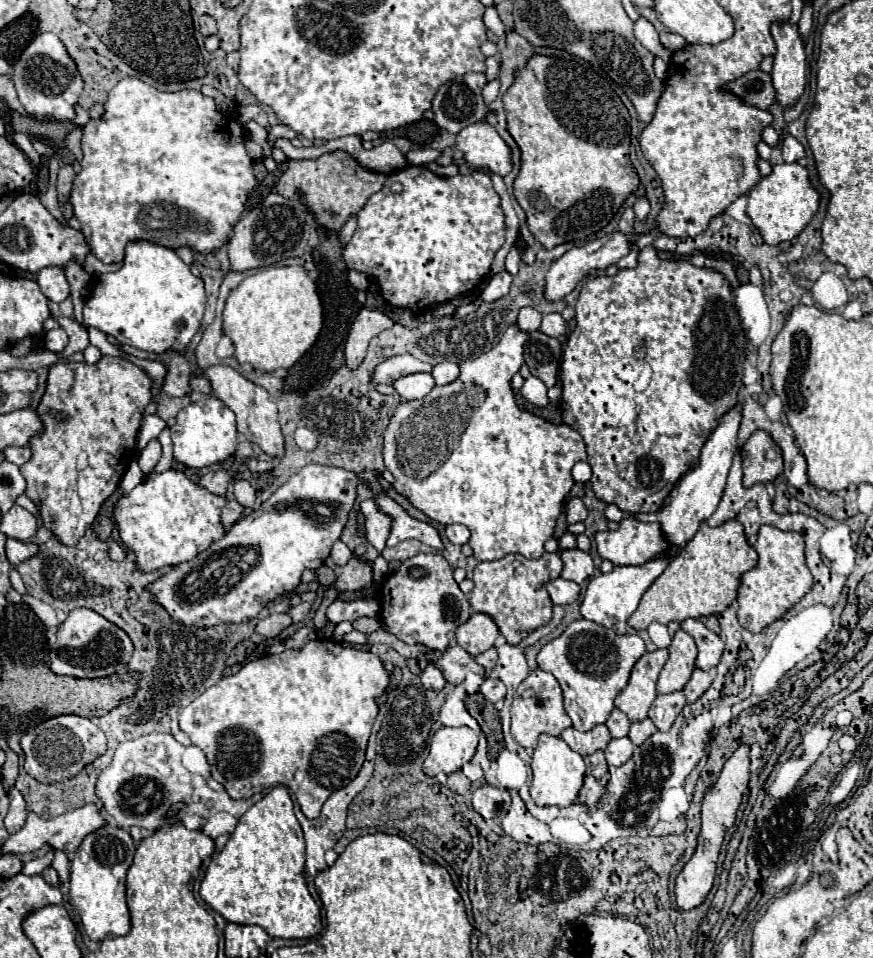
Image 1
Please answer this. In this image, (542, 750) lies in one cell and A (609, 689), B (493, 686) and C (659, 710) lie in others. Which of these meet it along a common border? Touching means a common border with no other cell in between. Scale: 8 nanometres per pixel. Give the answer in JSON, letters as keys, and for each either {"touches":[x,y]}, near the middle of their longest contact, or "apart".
{"A":"apart","B":"apart","C":"apart"}

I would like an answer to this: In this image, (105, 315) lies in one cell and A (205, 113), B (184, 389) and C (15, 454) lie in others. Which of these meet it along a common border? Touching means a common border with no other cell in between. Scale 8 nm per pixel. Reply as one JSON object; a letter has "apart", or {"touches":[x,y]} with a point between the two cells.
{"A":{"touches":[125,246]},"B":{"touches":[150,351]},"C":"apart"}

